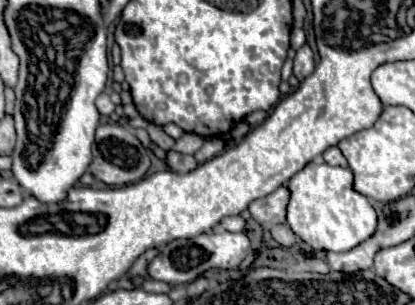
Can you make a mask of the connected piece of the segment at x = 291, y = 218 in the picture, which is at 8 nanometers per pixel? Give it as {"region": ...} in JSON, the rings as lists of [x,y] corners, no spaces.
{"region":[[[310,161],[286,187],[290,191],[286,223],[312,249],[350,251],[376,231],[376,211],[364,195],[352,189],[352,171],[348,167]]]}

